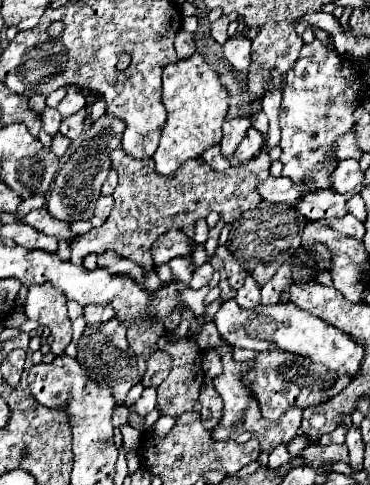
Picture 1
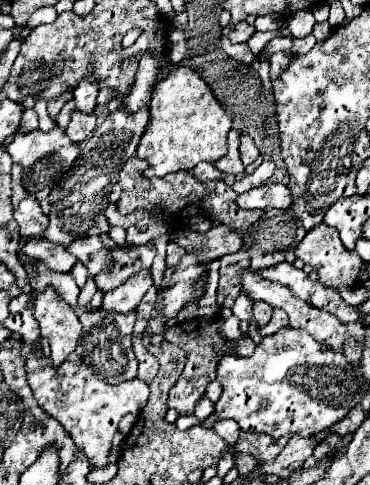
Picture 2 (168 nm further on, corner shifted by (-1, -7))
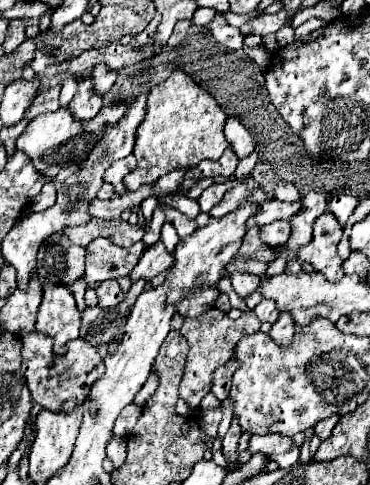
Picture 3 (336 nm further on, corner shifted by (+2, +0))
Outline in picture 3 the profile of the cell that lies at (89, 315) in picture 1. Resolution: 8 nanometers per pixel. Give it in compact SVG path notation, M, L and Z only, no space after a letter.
M157 241L155 245L151 245L147 249L147 253L143 253L143 257L135 265L133 273L129 275L129 279L131 279L131 283L135 283L143 277L149 283L153 277L167 271L171 265L173 265L173 255L163 247L161 241Z

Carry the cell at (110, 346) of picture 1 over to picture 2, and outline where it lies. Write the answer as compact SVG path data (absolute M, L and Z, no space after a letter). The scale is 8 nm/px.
M76 310L82 322L82 336L76 346L76 354L82 354L82 360L106 382L120 384L134 380L138 372L138 360L132 350L132 328L136 322L136 312L118 314L104 310Z

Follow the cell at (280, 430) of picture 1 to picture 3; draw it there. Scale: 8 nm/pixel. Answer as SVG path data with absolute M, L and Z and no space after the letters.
M251 435L247 451L251 455L265 453L273 461L277 461L279 467L289 467L299 461L299 447L293 443L291 437L281 435Z

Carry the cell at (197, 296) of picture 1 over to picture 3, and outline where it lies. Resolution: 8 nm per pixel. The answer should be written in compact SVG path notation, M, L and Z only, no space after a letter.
M261 299L261 303L253 311L259 317L259 321L269 321L271 323L271 321L277 321L277 317L279 317L279 309L277 309L273 299Z

